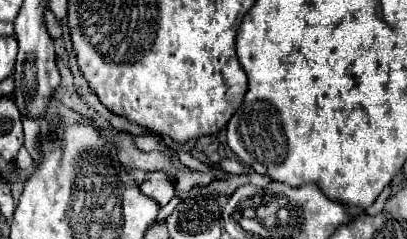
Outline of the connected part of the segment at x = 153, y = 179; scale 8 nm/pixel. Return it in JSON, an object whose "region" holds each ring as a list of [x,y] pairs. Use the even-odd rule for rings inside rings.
{"region":[[[149,172],[141,182],[141,190],[151,196],[159,206],[165,206],[175,196],[175,188],[163,172]]]}

